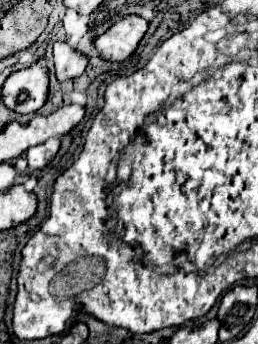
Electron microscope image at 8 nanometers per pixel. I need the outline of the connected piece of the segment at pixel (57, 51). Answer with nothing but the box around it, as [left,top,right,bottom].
[54,42,88,82]

